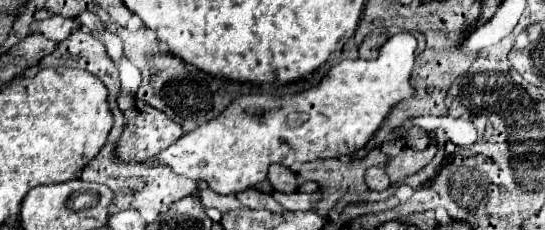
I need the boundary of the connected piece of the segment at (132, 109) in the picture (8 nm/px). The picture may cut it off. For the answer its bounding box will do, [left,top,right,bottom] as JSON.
[113,92,183,162]

